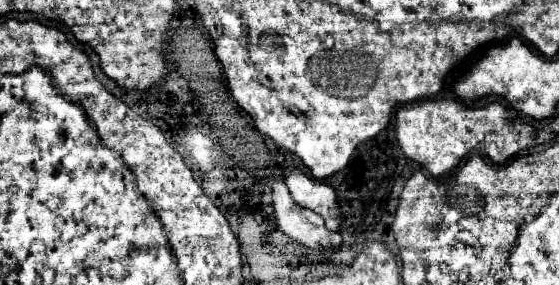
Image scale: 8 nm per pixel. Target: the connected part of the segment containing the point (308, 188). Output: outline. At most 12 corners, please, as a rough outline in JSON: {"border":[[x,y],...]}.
{"border":[[299,170],[285,184],[299,206],[315,210],[339,230],[341,208],[329,184]]}

